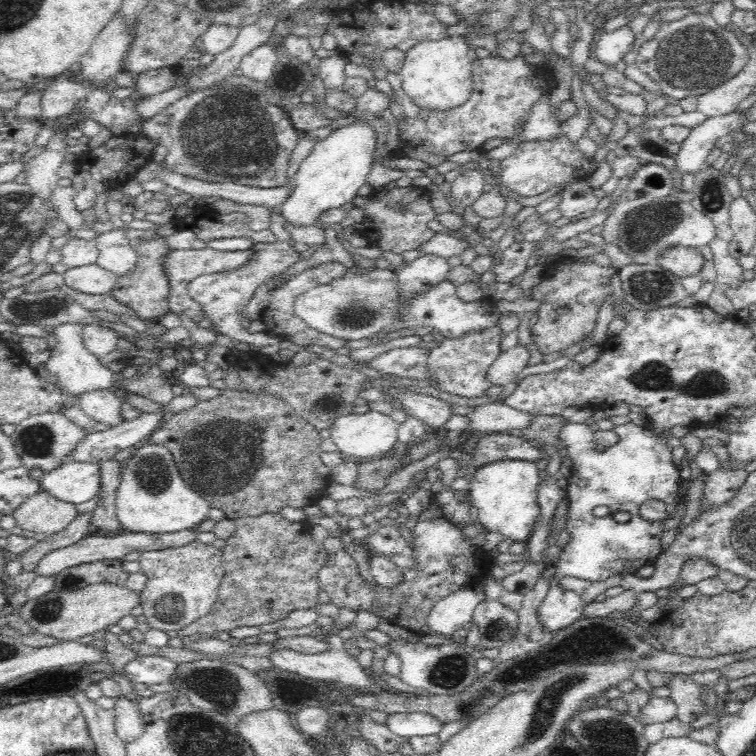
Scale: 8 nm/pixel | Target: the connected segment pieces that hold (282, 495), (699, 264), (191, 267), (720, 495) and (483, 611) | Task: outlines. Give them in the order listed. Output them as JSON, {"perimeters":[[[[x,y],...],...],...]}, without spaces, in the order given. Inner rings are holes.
{"perimeters":[[[[225,388],[216,398],[172,414],[172,420],[162,424],[145,442],[170,449],[186,485],[202,495],[210,508],[220,508],[226,517],[236,519],[279,512],[286,506],[316,505],[327,496],[331,468],[325,466],[320,457],[322,441],[314,426],[297,416],[288,404],[270,395]]],[[[677,246],[659,258],[659,265],[680,278],[698,277],[705,261],[699,249]]],[[[207,247],[204,249],[173,250],[165,260],[165,271],[170,279],[169,309],[172,313],[186,314],[186,318],[190,318],[190,320],[194,320],[196,323],[202,322],[204,318],[207,318],[206,313],[198,302],[189,295],[187,291],[188,283],[203,274],[237,271],[249,265],[254,257],[255,254],[252,249],[225,252]]],[[[718,468],[710,473],[707,478],[704,478],[706,486],[704,486],[704,502],[701,512],[708,510],[710,506],[732,499],[748,476],[748,472],[744,469]]],[[[485,598],[475,608],[472,623],[480,630],[479,651],[486,648],[499,650],[506,641],[516,636],[519,616],[498,601]]]]}

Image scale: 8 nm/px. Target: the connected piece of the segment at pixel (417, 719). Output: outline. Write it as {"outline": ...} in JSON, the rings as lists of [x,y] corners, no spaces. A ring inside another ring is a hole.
{"outline":[[[406,712],[390,714],[386,727],[400,738],[426,737],[437,735],[441,724],[437,718],[421,712]]]}

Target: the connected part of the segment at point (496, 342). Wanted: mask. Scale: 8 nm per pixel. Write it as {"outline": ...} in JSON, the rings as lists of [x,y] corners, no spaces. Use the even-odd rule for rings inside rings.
{"outline":[[[498,325],[484,329],[483,331],[470,331],[459,339],[452,339],[444,337],[441,340],[440,346],[430,350],[429,359],[427,360],[426,370],[428,373],[428,380],[421,379],[423,386],[432,385],[446,394],[454,394],[460,398],[473,399],[488,396],[487,390],[492,387],[492,384],[487,379],[487,372],[489,366],[494,364],[494,361],[501,355],[500,353],[500,329]]]}

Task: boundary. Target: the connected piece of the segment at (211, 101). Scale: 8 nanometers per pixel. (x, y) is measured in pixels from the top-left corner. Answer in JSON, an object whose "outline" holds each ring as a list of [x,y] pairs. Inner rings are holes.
{"outline":[[[226,86],[218,90],[202,89],[190,93],[164,108],[152,118],[145,119],[141,134],[151,136],[166,146],[166,166],[172,172],[212,183],[240,183],[256,188],[276,188],[290,184],[288,166],[290,154],[299,143],[297,129],[288,111],[283,110],[266,95],[246,86]]]}

